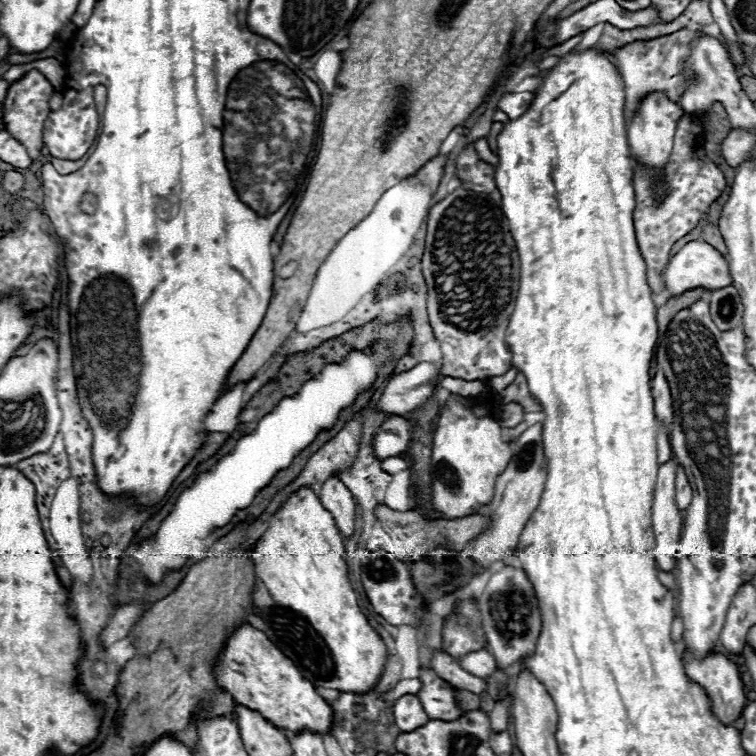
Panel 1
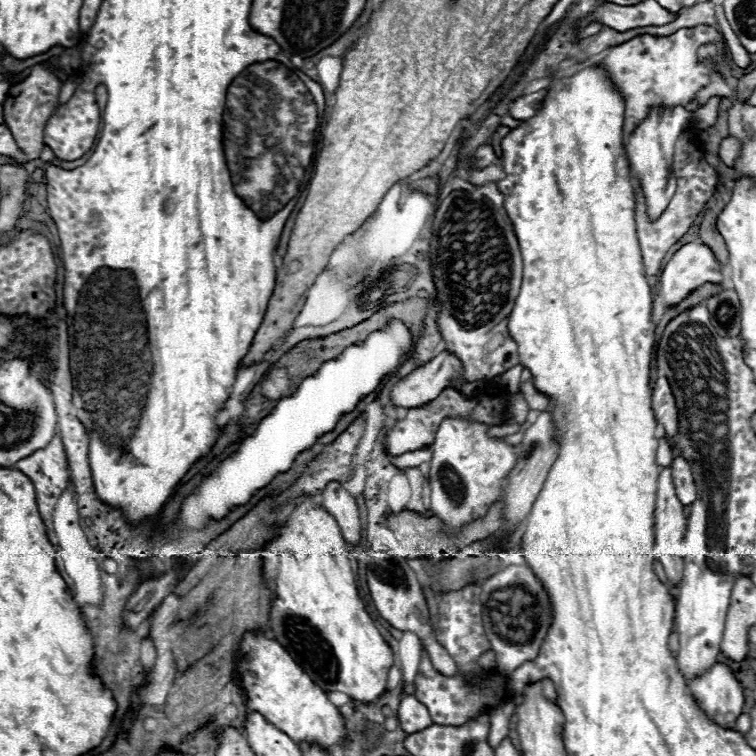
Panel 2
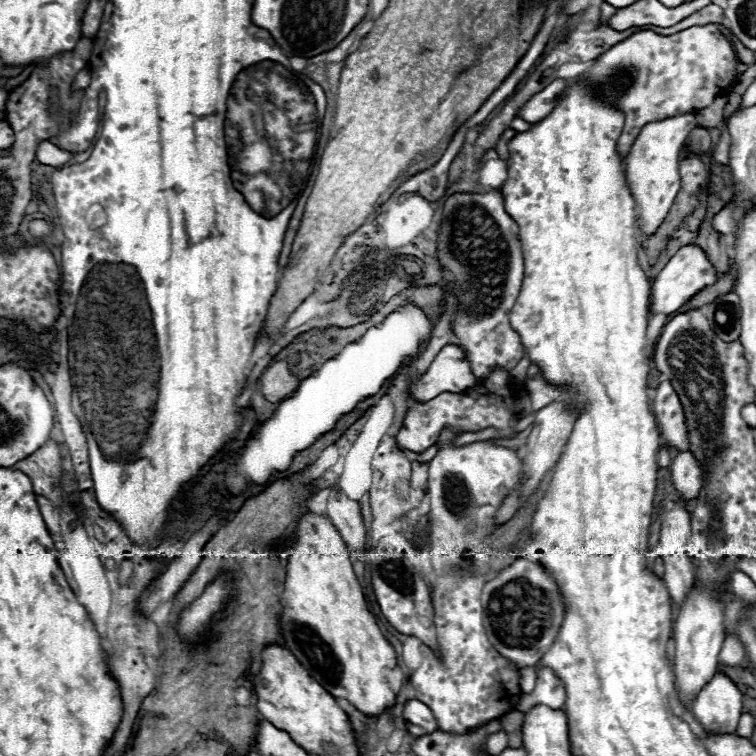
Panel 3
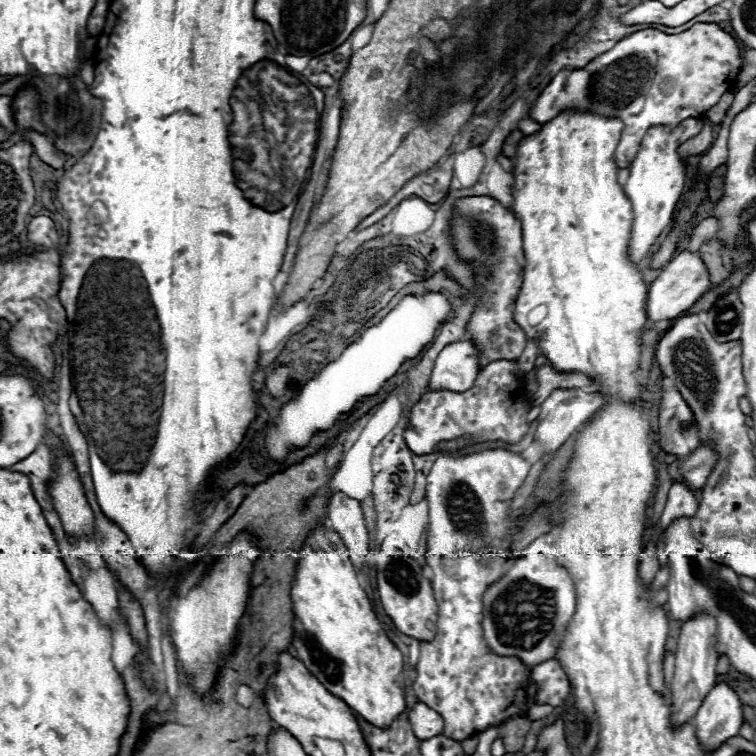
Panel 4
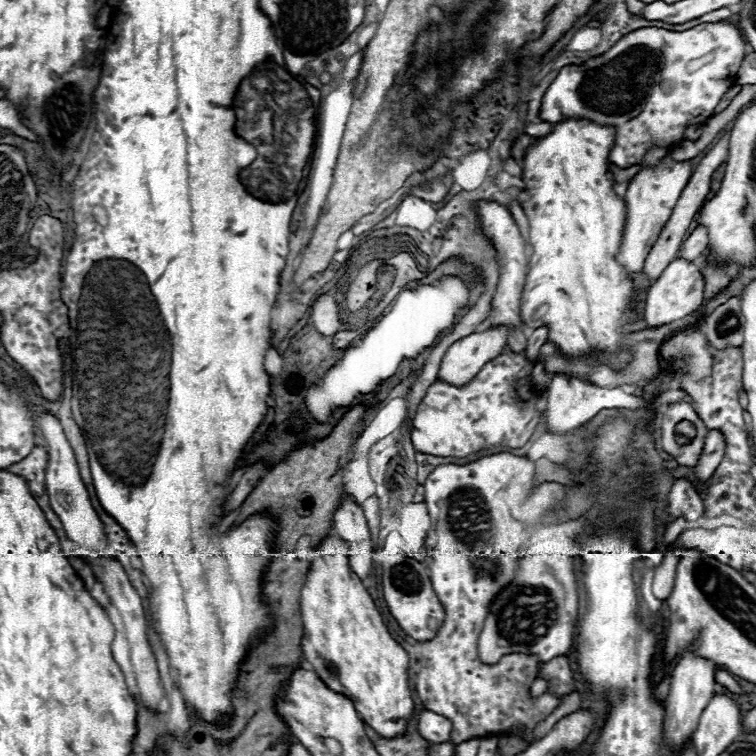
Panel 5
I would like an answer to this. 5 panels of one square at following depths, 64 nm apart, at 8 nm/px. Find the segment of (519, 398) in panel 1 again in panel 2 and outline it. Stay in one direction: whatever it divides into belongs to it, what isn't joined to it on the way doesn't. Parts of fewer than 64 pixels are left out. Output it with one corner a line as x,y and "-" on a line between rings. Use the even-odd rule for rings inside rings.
528,372
524,374
524,382
520,384
520,392
524,394
530,410
540,410
542,412
542,410
546,410
550,406
550,398
546,394
542,394
542,392
536,390
536,386
532,384

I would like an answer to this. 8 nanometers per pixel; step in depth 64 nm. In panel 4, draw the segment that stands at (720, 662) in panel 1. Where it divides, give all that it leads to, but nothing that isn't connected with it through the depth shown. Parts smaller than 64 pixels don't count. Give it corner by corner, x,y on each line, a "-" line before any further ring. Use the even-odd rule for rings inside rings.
724,682
712,688
712,692
704,698
696,718
696,738
700,746
710,752
720,748
728,738
738,736
744,714
738,694

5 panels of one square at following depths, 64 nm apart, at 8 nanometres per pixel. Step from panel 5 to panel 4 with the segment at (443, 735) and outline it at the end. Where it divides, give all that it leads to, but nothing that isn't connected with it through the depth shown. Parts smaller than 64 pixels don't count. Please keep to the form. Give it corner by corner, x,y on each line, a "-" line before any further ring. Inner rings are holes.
422,702
414,704
414,708
410,710
408,716
410,716
410,724
412,724
416,738
420,738
420,740
432,738
432,736
444,732
444,720
440,718
440,714
436,714
432,708
424,706

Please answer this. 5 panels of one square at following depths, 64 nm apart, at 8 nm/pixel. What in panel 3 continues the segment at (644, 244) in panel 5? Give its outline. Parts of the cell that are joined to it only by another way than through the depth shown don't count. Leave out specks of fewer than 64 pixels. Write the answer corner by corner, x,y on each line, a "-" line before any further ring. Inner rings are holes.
678,114
674,118
650,122
642,128
640,136
630,148
630,154
626,156
626,180
630,186
632,198
636,200
636,212
638,212
636,224
638,224
640,236
652,236
658,230
658,226
666,220
676,200
676,194
680,192
678,152
694,128
698,128
694,114

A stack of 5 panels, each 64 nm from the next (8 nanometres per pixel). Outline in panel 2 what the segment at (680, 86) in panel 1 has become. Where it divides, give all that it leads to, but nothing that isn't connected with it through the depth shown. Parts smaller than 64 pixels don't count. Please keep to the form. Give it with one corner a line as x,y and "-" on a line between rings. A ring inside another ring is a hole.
694,26
682,28
672,36
636,36
620,46
612,46
600,66
608,72
616,90
624,98
626,116
624,116
624,140
636,130
636,126
648,116
650,108
670,108
670,106
688,106
700,88
710,82
710,74
716,70
714,60
698,62
696,50
702,44
714,44
724,62
730,62
726,52
726,42
714,26

